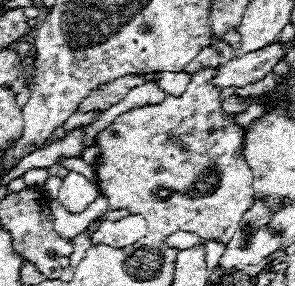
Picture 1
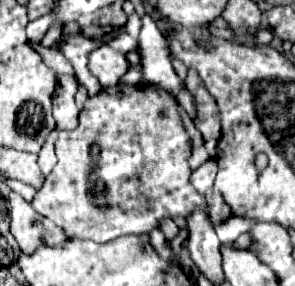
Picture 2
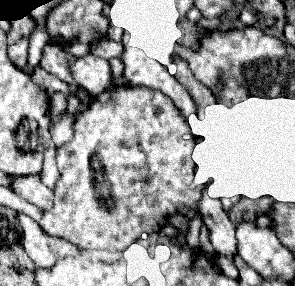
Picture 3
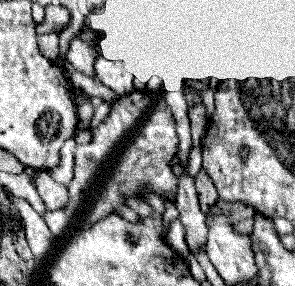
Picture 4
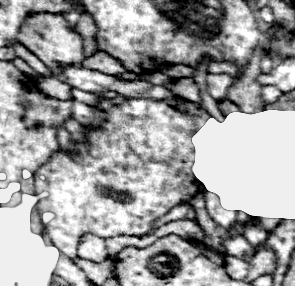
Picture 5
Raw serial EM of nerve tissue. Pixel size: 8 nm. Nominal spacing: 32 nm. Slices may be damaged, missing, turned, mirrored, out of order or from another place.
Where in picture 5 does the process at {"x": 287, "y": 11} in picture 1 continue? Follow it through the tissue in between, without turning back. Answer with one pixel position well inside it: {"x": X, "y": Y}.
{"x": 49, "y": 36}

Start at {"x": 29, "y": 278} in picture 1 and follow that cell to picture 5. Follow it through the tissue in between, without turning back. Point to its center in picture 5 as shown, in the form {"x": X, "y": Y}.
{"x": 263, "y": 260}

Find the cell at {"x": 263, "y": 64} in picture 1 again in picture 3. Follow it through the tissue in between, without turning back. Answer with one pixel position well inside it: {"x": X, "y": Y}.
{"x": 222, "y": 231}

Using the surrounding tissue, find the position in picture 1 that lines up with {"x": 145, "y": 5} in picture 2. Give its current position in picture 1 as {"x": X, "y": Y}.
{"x": 12, "y": 167}

